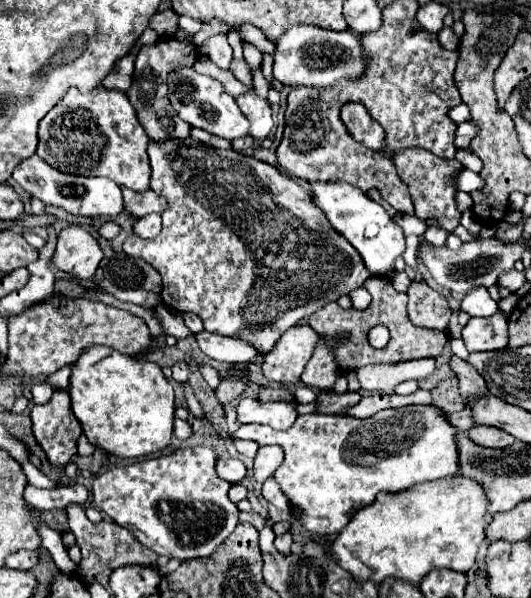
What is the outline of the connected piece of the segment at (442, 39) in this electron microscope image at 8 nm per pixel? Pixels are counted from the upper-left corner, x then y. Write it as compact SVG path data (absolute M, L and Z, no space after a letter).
M444 27L440 33L438 33L438 43L448 49L448 51L456 51L458 49L458 37L454 35L454 31L450 27Z

